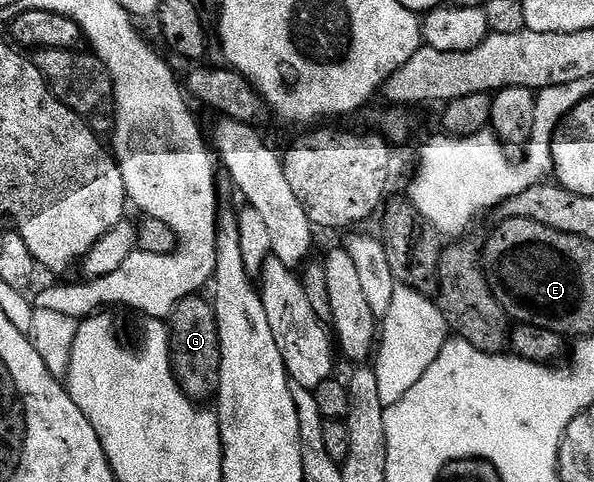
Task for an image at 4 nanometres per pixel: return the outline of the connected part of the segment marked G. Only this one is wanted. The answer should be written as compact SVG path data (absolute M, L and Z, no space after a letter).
M201 295L183 298L167 318L169 327L169 358L173 361L173 373L181 390L195 403L209 403L216 398L221 370L221 340L219 323L212 300Z

